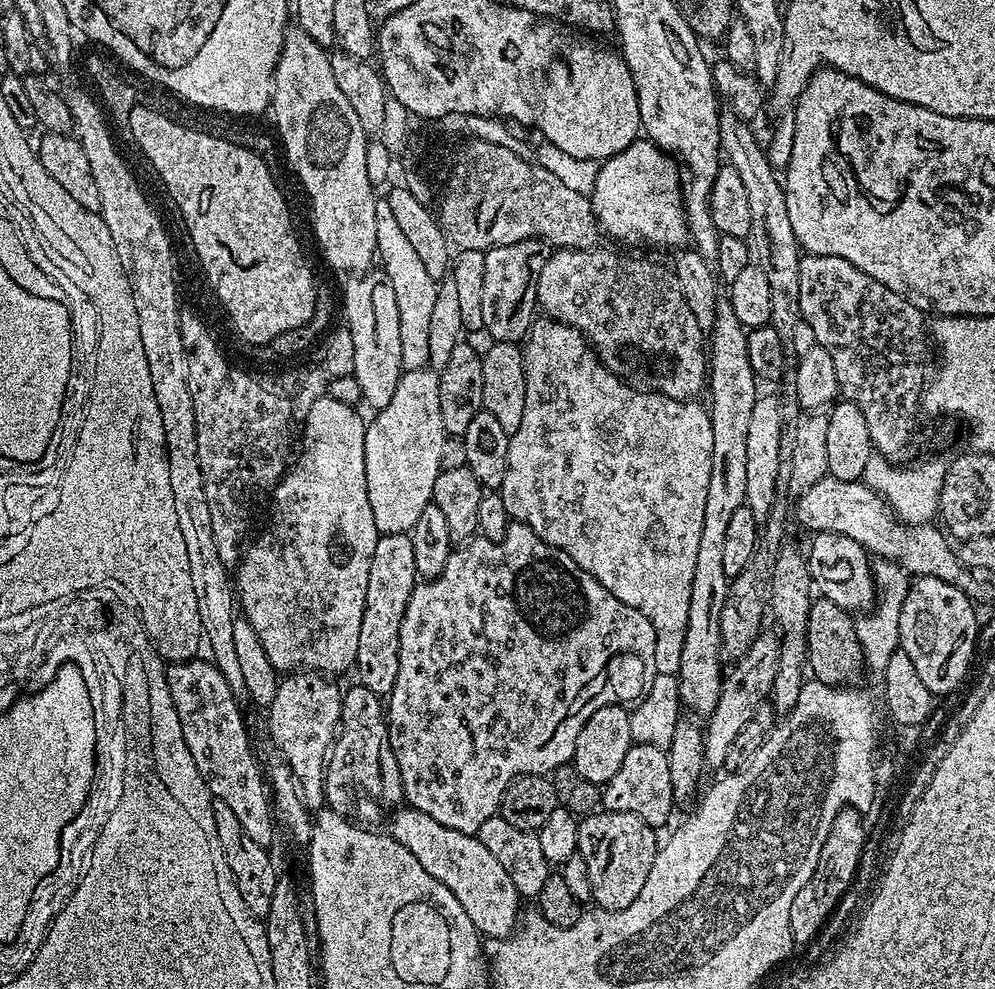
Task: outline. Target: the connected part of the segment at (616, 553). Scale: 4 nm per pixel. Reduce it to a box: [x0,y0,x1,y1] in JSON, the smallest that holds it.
[498,318,714,676]

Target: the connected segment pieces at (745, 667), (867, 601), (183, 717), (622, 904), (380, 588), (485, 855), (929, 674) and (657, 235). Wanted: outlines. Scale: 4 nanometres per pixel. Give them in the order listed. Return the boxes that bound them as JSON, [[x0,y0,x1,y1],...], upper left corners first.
[[704,631,780,769],[806,532,878,614],[167,658,278,849],[578,810,658,912],[354,533,418,698],[390,806,522,938],[898,576,978,694],[590,138,689,250]]

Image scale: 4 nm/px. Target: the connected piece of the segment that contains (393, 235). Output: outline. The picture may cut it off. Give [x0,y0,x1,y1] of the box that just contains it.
[376,199,437,372]

